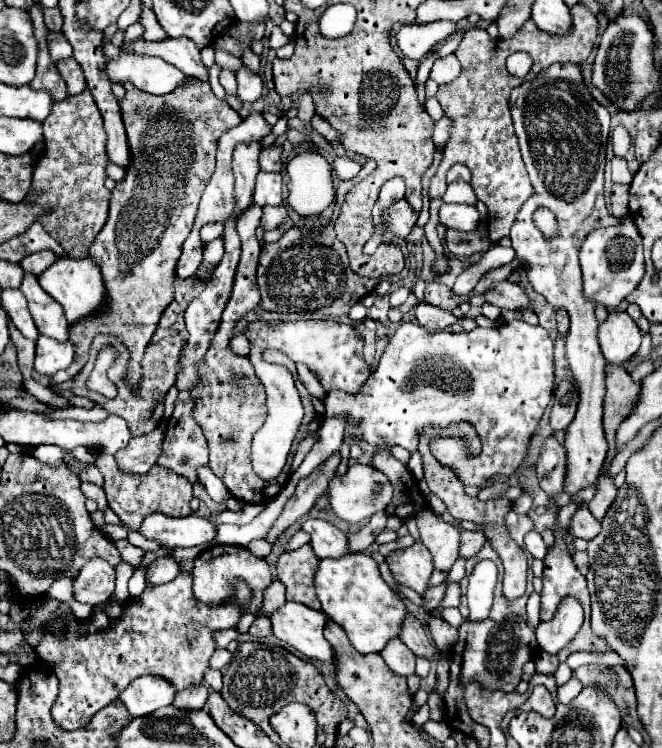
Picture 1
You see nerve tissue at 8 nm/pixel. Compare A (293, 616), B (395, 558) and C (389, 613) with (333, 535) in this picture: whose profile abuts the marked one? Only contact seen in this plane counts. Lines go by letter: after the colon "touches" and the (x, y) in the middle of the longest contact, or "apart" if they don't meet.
A: apart
B: apart
C: touches (335, 557)

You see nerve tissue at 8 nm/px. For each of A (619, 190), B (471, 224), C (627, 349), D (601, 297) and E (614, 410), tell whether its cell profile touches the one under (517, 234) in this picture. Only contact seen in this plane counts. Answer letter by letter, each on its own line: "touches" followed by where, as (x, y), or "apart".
A: touches (614, 215)
B: apart
C: touches (599, 345)
D: touches (580, 263)
E: touches (604, 382)

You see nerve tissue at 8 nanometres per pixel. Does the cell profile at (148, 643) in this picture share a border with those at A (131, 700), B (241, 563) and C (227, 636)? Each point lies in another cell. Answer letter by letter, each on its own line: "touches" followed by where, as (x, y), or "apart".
A: touches (151, 675)
B: touches (225, 598)
C: touches (218, 631)

